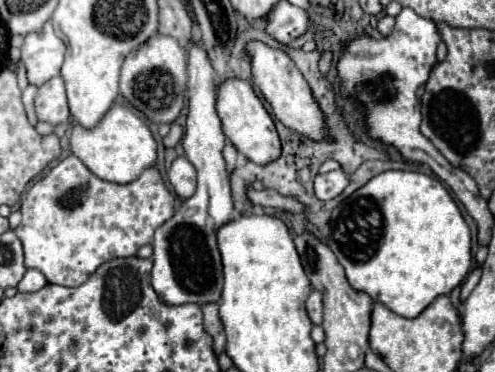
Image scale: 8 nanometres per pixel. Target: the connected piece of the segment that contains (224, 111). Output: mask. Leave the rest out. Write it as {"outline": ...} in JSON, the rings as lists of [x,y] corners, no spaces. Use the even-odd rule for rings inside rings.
{"outline":[[[226,78],[216,88],[216,112],[222,120],[222,130],[226,138],[236,146],[238,152],[242,152],[248,160],[254,164],[268,164],[270,160],[276,160],[280,156],[280,138],[274,128],[274,122],[266,108],[262,106],[260,98],[256,96],[252,84],[248,80],[240,78]]]}

